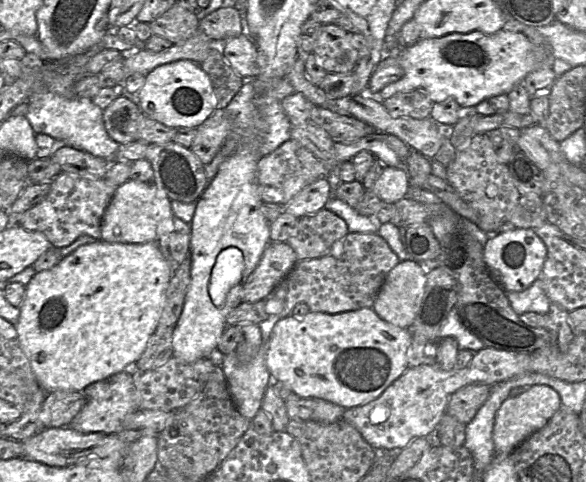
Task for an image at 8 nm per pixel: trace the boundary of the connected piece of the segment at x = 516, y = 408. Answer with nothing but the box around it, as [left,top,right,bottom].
[493,385,561,457]

